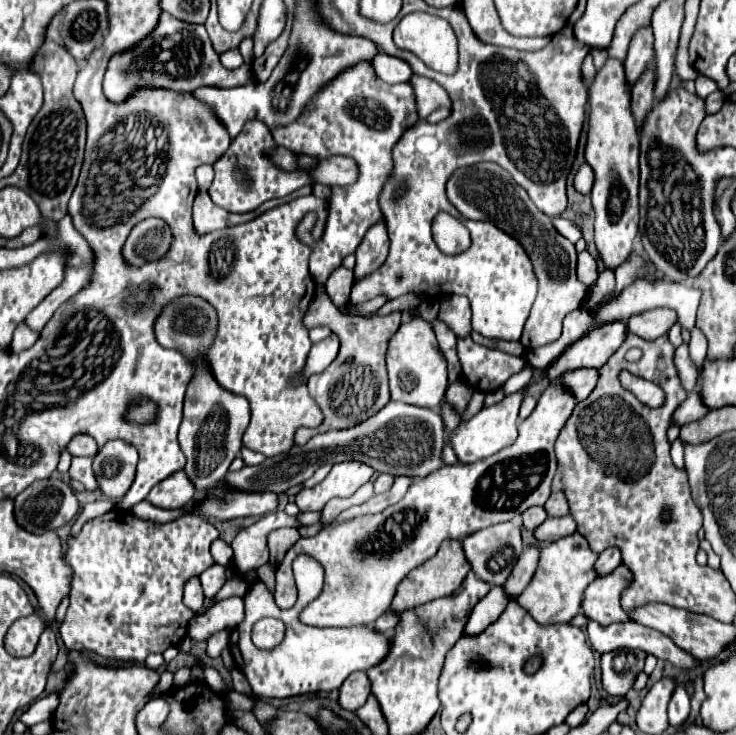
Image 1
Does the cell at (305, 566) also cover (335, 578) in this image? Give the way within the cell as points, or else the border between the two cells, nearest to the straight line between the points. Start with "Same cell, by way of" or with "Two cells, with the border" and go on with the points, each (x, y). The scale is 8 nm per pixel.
Two cells, with the border (291, 568), (294, 559), (302, 553), (314, 557), (324, 568), (325, 575), (322, 592), (305, 609)

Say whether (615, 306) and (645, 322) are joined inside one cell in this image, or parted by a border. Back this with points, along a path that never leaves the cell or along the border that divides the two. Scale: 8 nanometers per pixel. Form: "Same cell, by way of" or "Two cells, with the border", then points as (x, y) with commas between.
Two cells, with the border (626, 320), (632, 317), (632, 315), (639, 315), (640, 313), (651, 311), (652, 309), (668, 308), (673, 309), (677, 313), (677, 322)

